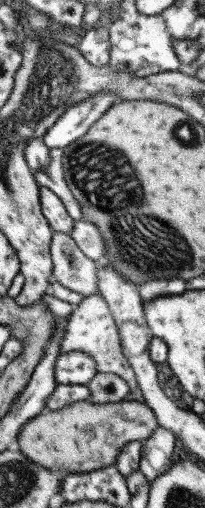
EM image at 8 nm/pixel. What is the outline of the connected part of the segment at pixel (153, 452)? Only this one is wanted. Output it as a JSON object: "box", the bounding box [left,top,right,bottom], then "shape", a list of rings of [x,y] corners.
{"box":[138,426,175,484],"shape":[[[158,426],[143,442],[138,469],[149,484],[175,460],[175,440],[172,432]]]}

